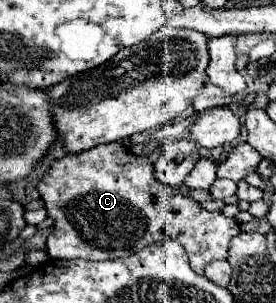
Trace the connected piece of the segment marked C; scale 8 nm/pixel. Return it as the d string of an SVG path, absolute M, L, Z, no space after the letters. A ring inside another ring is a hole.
M121 142L55 160L49 172L37 182L37 190L49 216L59 222L47 240L47 252L53 260L121 258L171 236L187 250L191 268L203 274L205 264L227 258L229 240L241 232L233 218L209 212L191 198L173 194L169 186L157 182L149 160L135 156Z

